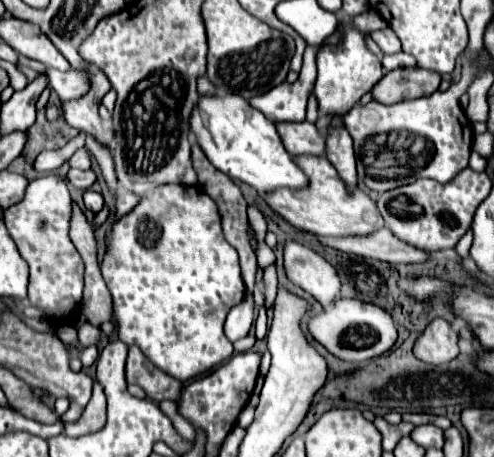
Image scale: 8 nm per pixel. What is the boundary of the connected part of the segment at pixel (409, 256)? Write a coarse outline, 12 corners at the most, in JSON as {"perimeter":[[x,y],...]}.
{"perimeter":[[388,228],[356,238],[322,238],[340,252],[382,262],[422,262],[430,254],[406,246]]}

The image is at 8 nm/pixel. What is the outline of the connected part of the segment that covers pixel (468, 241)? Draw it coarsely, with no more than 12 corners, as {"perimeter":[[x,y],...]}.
{"perimeter":[[470,230],[460,238],[455,250],[460,258],[468,256],[473,232]]}

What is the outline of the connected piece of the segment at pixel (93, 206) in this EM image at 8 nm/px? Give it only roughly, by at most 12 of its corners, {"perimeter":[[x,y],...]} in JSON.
{"perimeter":[[96,190],[84,192],[88,210],[100,212],[104,206],[102,194]]}

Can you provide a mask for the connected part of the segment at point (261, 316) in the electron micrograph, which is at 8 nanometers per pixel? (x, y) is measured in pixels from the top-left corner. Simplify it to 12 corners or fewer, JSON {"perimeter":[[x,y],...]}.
{"perimeter":[[259,308],[254,327],[256,338],[264,339],[268,332],[267,314]]}

